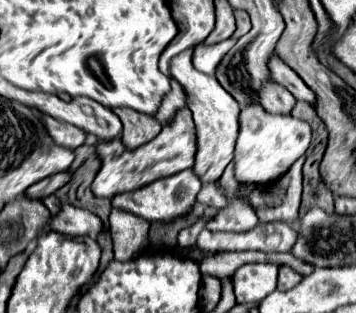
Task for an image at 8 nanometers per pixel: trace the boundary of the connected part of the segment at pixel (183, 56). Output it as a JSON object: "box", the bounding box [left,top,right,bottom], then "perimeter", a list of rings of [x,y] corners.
{"box":[170,48,240,182],"perimeter":[[[188,48],[180,54],[176,54],[176,58],[172,58],[170,76],[182,86],[182,90],[186,94],[186,106],[194,116],[196,134],[198,134],[198,152],[196,152],[194,172],[202,178],[202,182],[216,182],[222,176],[224,168],[234,158],[240,104],[216,82],[214,76],[194,70],[192,52],[194,52],[194,48]]]}

